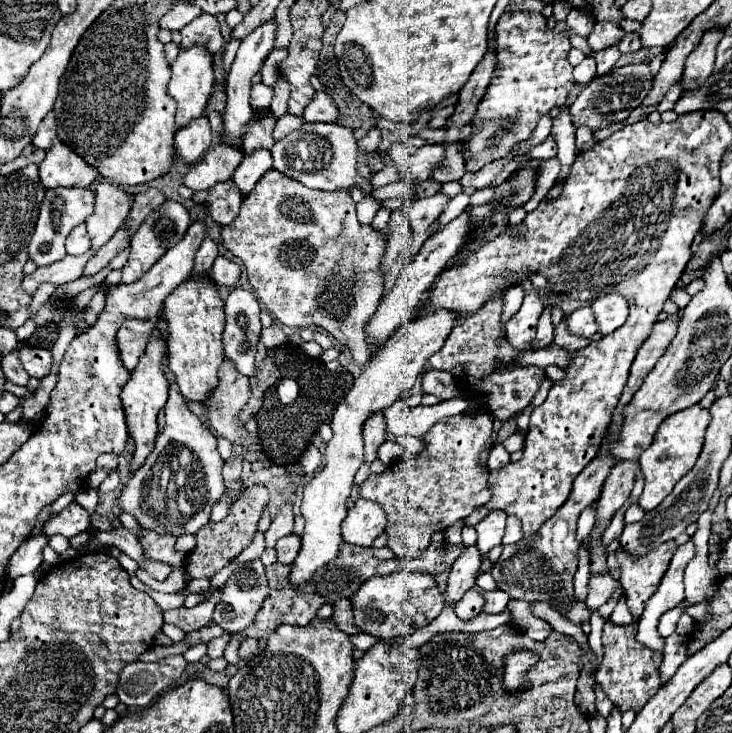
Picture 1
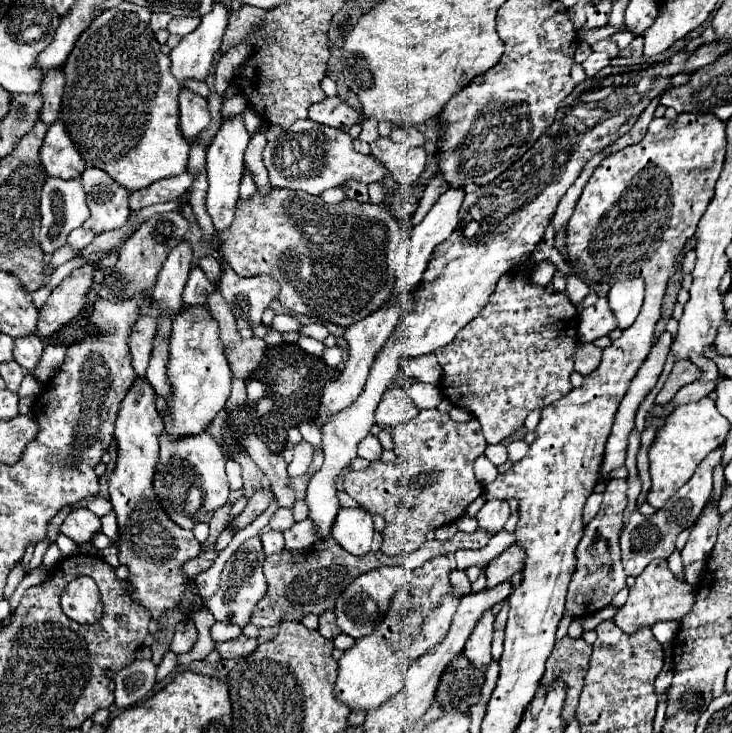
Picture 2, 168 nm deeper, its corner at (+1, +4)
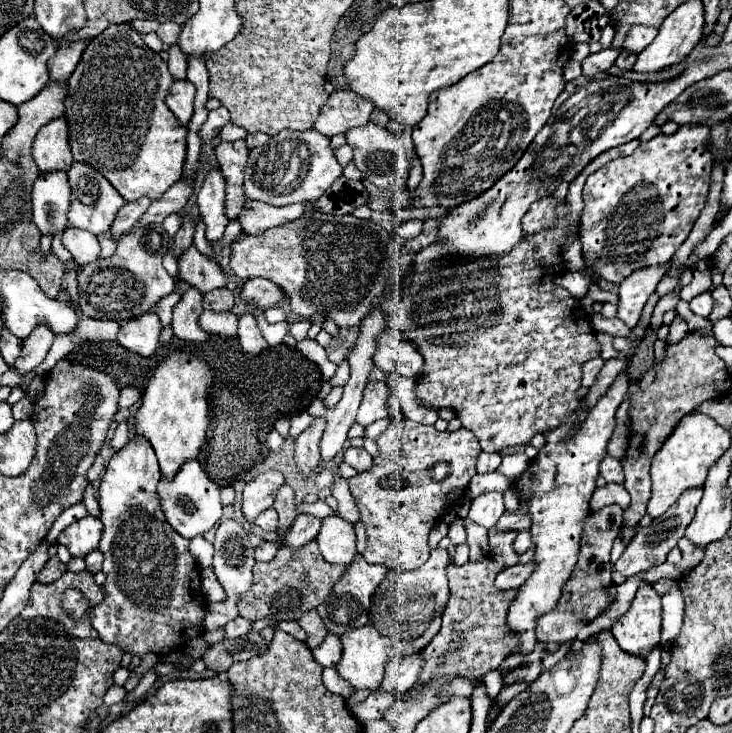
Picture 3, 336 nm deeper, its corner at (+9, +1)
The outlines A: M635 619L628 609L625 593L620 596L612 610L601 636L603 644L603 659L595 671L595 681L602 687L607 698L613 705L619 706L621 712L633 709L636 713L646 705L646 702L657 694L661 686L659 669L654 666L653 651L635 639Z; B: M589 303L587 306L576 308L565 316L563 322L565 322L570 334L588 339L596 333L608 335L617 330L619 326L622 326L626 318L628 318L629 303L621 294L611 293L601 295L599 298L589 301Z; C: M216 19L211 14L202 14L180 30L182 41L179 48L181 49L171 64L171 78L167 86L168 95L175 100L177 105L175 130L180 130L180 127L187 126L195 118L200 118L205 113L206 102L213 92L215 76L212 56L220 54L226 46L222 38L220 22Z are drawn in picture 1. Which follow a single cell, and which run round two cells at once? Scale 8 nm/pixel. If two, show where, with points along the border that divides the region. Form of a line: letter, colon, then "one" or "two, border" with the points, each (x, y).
A: two, border (607, 620), (619, 625), (634, 625)
B: two, border (589, 304), (593, 318), (598, 332)
C: two, border (181, 49), (201, 45), (211, 57)

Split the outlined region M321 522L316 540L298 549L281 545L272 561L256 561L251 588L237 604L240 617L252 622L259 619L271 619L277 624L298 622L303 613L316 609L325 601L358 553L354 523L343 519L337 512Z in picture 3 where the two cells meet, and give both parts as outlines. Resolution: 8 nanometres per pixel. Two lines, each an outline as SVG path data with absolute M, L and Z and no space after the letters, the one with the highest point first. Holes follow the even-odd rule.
M337 512L322 519L321 529L316 540L324 561L332 564L347 565L353 561L357 553L355 547L354 523L340 517Z
M317 540L298 549L281 545L272 561L256 561L251 588L237 604L239 616L252 622L259 619L271 619L277 624L281 621L298 622L303 613L316 609L325 601L347 569L347 565L324 561Z

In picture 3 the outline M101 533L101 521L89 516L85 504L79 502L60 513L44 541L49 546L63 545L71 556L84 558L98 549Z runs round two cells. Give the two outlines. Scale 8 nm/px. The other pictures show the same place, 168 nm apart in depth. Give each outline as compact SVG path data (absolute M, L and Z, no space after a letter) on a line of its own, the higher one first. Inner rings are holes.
M79 502L60 513L57 520L51 526L50 531L46 534L44 539L45 544L54 545L57 542L59 535L63 529L66 529L68 525L71 525L74 521L77 521L83 517L86 517L88 514L85 504Z
M87 514L63 529L56 544L67 548L71 556L84 558L90 551L98 549L101 533L101 521Z

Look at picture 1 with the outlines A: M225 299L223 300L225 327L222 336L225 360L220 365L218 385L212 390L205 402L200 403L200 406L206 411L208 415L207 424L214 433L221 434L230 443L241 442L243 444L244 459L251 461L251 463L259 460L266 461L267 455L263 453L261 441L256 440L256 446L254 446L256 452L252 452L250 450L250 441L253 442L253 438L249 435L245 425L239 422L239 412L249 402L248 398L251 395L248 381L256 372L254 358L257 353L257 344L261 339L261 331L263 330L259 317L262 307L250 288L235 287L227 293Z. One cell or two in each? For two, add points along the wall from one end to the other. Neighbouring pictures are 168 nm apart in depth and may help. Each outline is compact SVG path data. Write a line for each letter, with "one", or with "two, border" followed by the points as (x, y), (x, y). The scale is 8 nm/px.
A: two, border (225, 360), (230, 361), (234, 368), (248, 379)

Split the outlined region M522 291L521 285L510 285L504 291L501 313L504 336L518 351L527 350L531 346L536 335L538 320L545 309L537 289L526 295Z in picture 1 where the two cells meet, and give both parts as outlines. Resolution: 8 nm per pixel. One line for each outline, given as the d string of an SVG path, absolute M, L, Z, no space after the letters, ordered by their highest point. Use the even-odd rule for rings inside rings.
M521 285L510 287L504 291L503 293L503 310L501 313L501 321L502 325L505 325L506 321L519 310L521 307L523 299L524 299L524 292Z
M537 289L526 294L519 310L504 325L504 336L518 351L529 349L536 335L538 320L545 309L540 296Z

